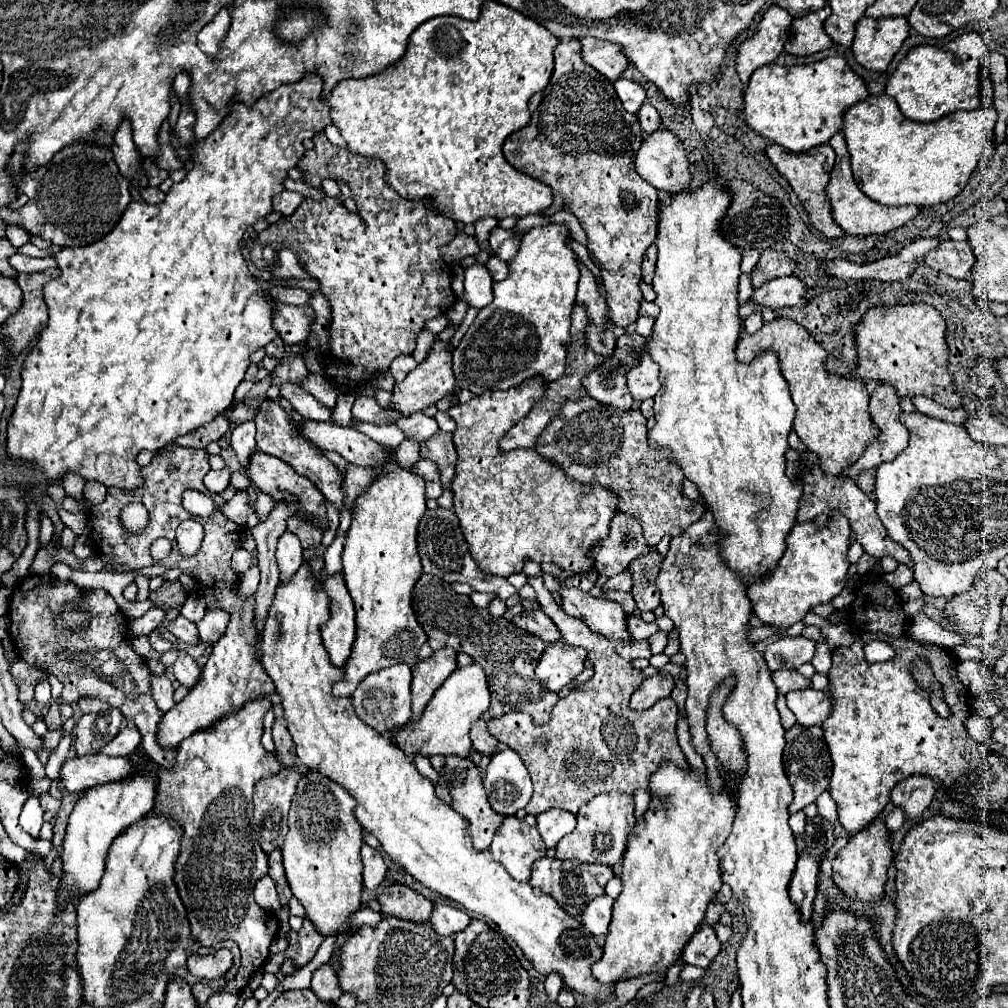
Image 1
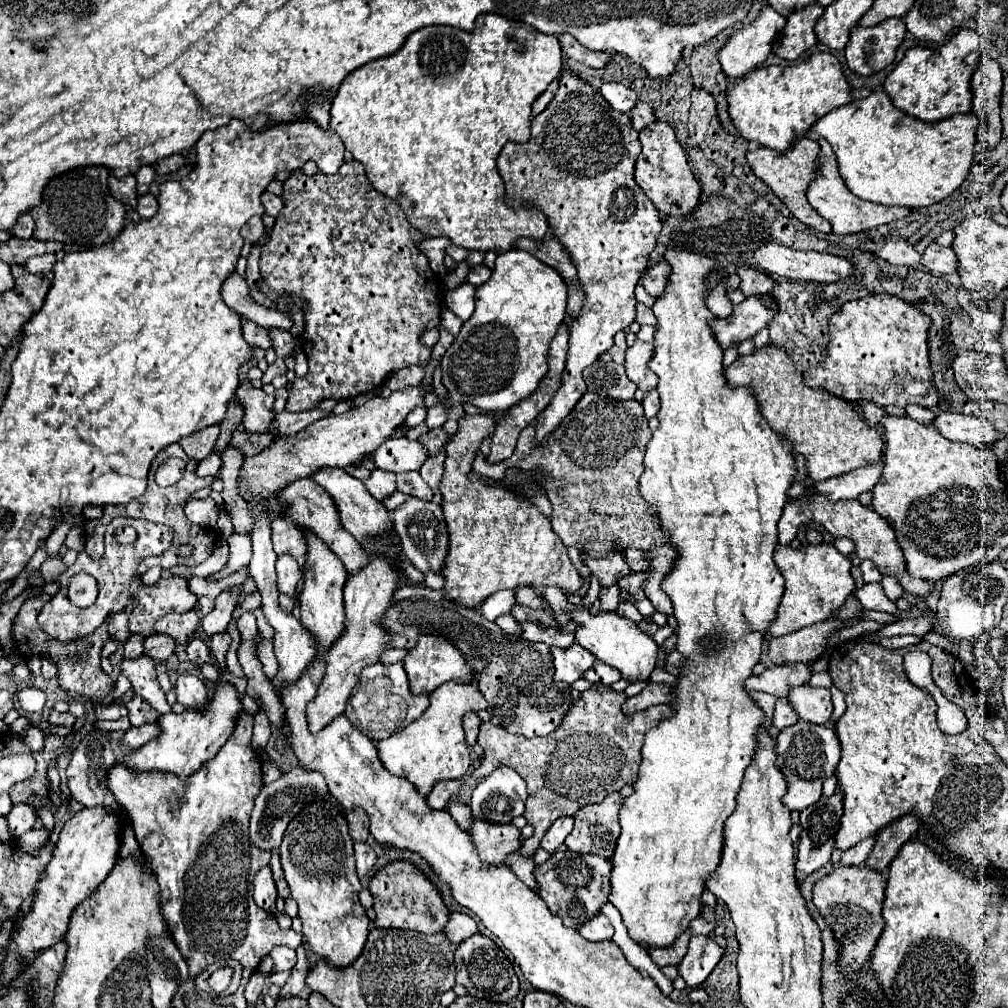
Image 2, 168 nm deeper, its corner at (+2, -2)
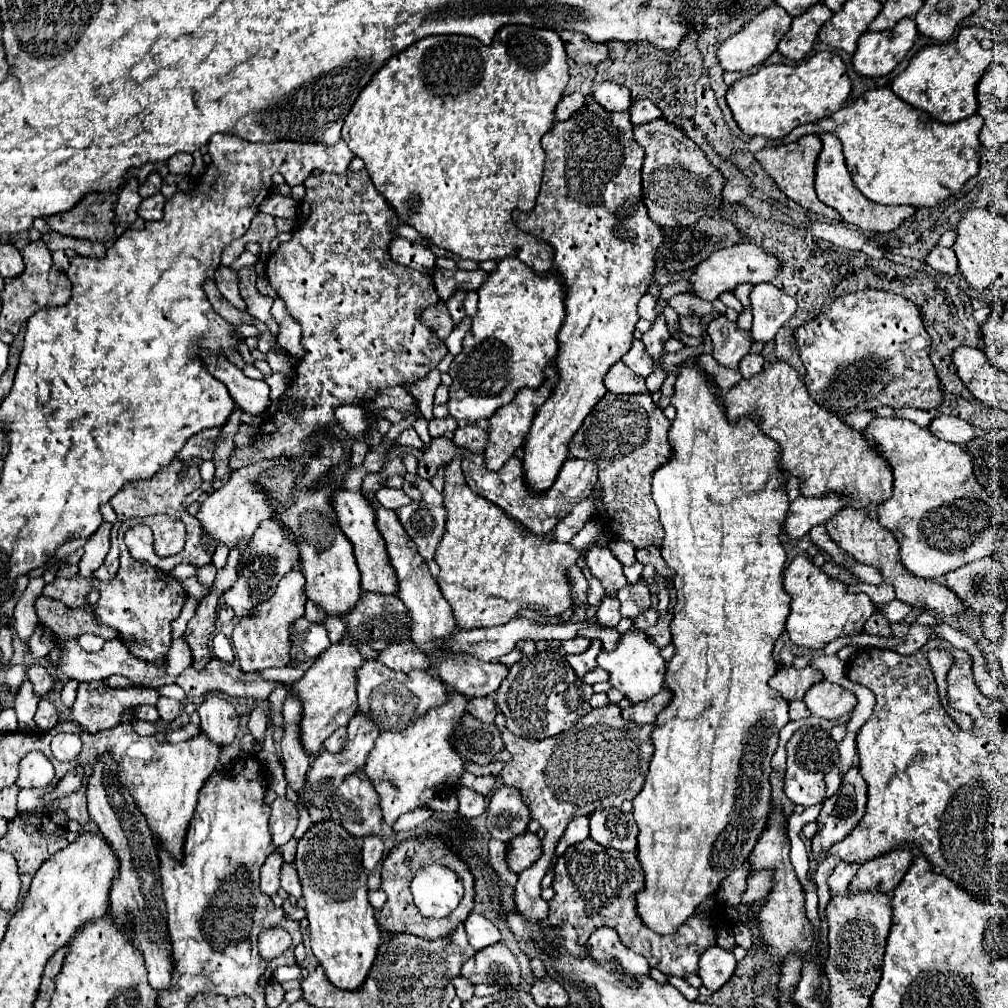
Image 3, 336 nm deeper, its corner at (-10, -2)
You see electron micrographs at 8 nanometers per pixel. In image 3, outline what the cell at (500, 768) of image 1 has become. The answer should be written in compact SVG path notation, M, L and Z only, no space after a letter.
M502 784L498 790L494 790L486 812L486 826L492 838L508 844L510 838L526 830L530 822L530 810L522 800L522 792L514 786Z

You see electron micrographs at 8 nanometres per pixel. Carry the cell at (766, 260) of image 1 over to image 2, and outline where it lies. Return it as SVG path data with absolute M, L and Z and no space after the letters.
M738 266L736 274L740 276L740 290L746 298L750 296L756 296L756 294L768 294L774 286L772 278L768 278L766 274L762 274L760 270L754 270L754 268L744 268L744 266Z

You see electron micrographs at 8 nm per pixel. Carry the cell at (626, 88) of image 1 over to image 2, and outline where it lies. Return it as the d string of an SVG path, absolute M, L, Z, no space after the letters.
M608 82L608 84L602 84L602 88L598 90L606 102L610 102L610 106L618 112L630 112L636 104L636 94L634 90L622 86L620 82Z

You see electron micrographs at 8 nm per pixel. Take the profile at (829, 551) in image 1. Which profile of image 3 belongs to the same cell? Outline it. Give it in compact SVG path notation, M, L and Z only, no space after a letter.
M796 556L790 562L790 566L784 572L784 588L792 596L786 632L794 644L804 648L822 648L834 638L848 636L854 630L862 630L864 622L876 610L876 606L866 594L848 592L848 586L844 582L830 578L806 556Z

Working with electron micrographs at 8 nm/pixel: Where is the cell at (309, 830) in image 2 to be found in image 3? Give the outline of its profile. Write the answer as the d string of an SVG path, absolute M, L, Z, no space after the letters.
M326 818L312 824L298 840L294 864L302 882L312 952L334 986L356 990L366 980L380 946L380 928L376 924L374 908L368 902L368 874L362 866L360 848L352 834L332 818Z

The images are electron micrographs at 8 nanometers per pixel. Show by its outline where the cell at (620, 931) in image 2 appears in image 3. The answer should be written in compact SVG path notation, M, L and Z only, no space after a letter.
M668 976L668 980L670 980L670 984L672 986L676 986L682 994L684 994L684 998L690 998L690 1000L696 1000L698 998L698 990L694 988L694 986L690 986L684 978L678 978L678 976Z

